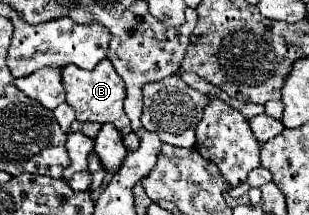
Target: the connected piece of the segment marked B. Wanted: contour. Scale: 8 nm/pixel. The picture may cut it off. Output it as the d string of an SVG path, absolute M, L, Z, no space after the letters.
M109 59L97 63L95 69L85 71L77 65L63 67L63 87L67 93L67 103L75 109L77 121L99 121L99 123L113 123L121 135L131 133L129 117L123 113L123 79L115 73L115 67Z

